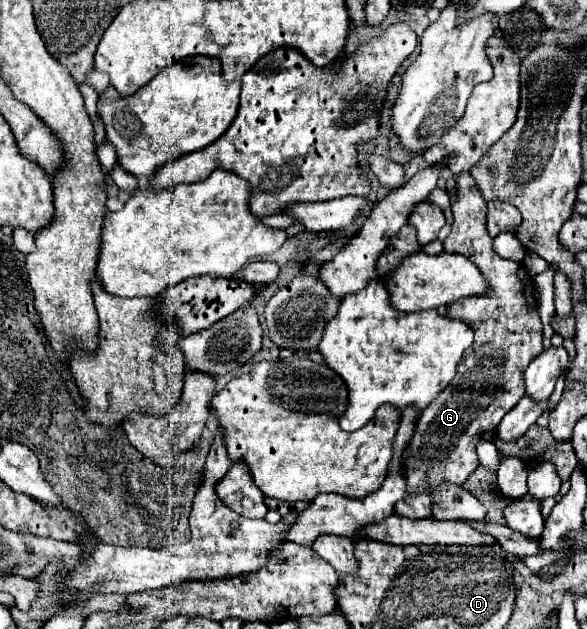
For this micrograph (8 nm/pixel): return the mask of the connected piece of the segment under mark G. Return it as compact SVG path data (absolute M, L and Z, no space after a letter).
M463 173L463 175L457 177L457 195L451 199L451 205L453 205L455 221L453 221L451 233L443 241L443 251L445 253L459 253L459 255L465 255L467 259L471 259L477 265L477 269L483 273L483 277L487 279L489 289L487 289L485 295L465 297L465 299L459 299L457 303L449 305L447 317L467 323L475 331L475 343L471 345L471 349L467 349L467 355L459 363L457 375L453 377L451 385L443 393L439 393L439 397L417 419L413 439L407 445L407 449L403 453L403 461L401 461L403 475L405 475L405 481L407 481L407 495L423 493L423 491L427 491L435 485L445 483L445 481L453 483L453 485L463 485L465 483L465 479L479 465L479 459L477 459L477 453L475 453L477 441L481 439L483 433L495 431L495 427L499 425L503 415L519 403L519 399L525 393L525 389L523 389L523 371L543 351L543 345L541 345L543 327L541 327L541 317L535 309L533 279L529 277L527 269L521 263L503 259L491 249L493 239L489 237L489 233L485 229L487 201L483 199L481 191L477 189L471 173Z

